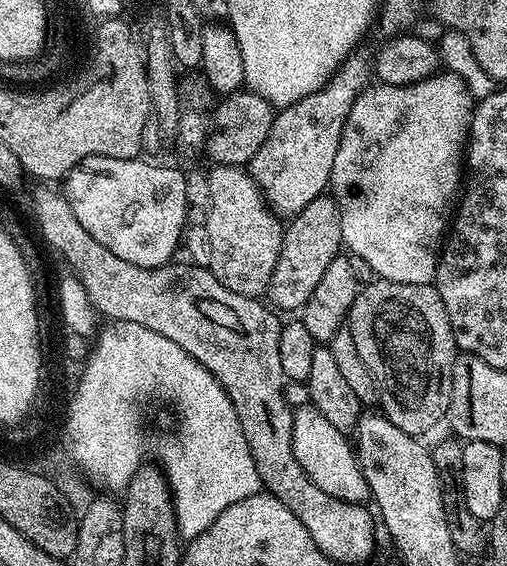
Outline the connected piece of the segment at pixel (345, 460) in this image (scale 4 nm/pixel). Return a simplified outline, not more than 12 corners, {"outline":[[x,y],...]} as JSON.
{"outline":[[310,404],[293,413],[293,456],[337,500],[371,489],[348,435]]}

